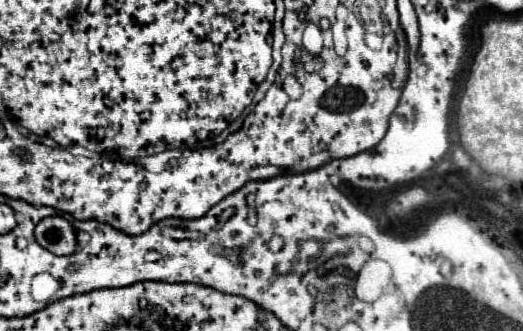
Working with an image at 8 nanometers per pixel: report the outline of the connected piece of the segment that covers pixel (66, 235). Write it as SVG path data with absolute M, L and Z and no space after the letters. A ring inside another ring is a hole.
M56 215L56 217L46 217L36 225L36 241L52 251L54 255L70 255L76 251L76 231L72 229L72 225Z

